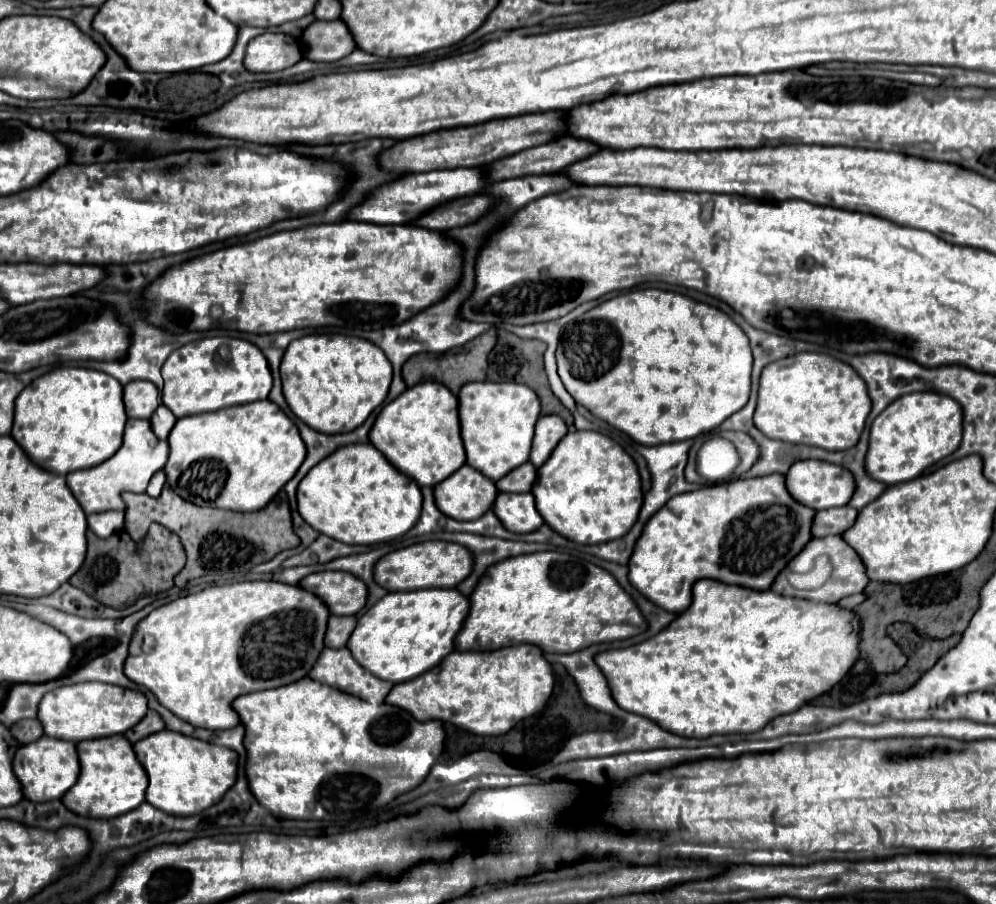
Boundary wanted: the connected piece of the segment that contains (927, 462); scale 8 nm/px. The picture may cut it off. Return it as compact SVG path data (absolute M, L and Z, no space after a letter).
M914 392L894 400L876 416L870 428L866 470L888 486L918 478L926 468L950 456L962 440L962 408L956 400L936 392Z

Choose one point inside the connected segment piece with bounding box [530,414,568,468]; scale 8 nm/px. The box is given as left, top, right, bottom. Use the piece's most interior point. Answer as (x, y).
(551, 429)

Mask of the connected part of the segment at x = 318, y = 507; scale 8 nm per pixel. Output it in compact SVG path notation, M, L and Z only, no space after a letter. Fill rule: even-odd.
M348 444L316 464L298 486L298 512L320 534L348 544L380 544L406 534L422 510L422 492L368 444Z

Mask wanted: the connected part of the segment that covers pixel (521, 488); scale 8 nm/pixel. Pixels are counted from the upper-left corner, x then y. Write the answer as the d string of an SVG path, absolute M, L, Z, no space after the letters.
M526 462L516 470L512 470L510 474L506 474L496 486L502 492L530 492L534 482L536 482L536 468L530 462Z

